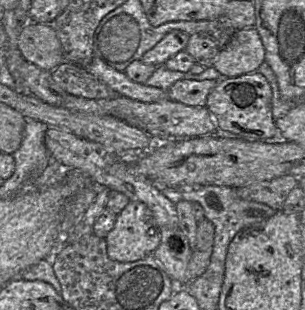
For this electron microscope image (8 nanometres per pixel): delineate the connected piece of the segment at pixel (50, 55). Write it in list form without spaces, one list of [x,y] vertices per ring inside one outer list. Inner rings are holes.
[[[27,23],[17,43],[22,57],[46,71],[54,70],[63,59],[62,46],[51,24]]]

